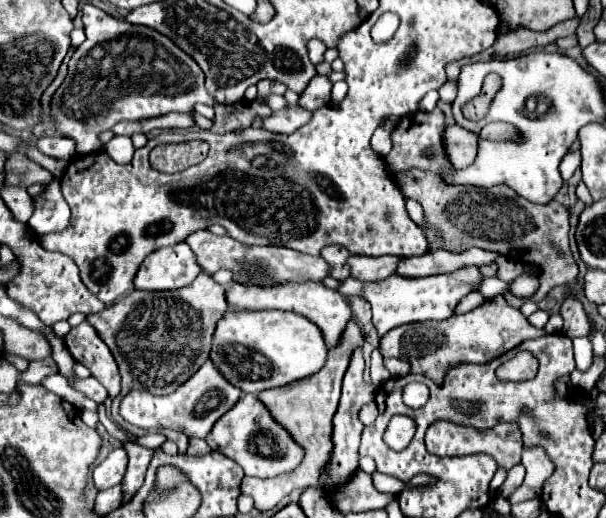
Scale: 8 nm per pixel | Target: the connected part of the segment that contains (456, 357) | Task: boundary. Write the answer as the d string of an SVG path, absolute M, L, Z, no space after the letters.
M497 294L493 298L487 298L485 304L461 316L451 316L439 322L427 320L427 322L415 322L415 324L393 328L381 340L381 354L409 360L411 372L421 372L427 378L435 380L435 384L443 384L451 368L459 364L485 364L489 360L499 358L507 350L519 346L523 340L529 340L535 336L545 336L545 332L533 328L517 308L511 308L505 302L503 294Z

